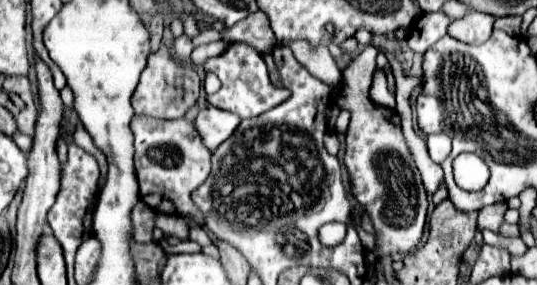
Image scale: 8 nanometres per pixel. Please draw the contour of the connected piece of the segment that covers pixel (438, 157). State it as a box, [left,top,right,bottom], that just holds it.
[428,135,450,163]

